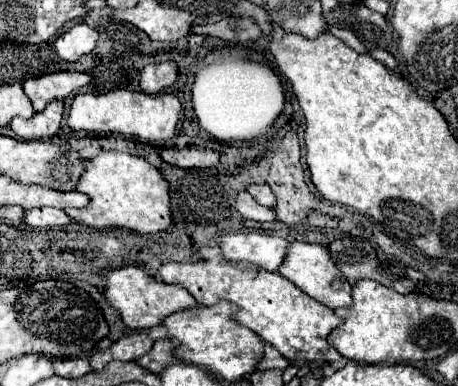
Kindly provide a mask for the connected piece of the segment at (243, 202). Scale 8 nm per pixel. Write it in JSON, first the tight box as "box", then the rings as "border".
{"box":[235,192,275,222],"border":[[[239,192],[237,198],[235,198],[235,208],[237,212],[247,218],[247,220],[259,220],[259,222],[273,222],[275,220],[275,214],[271,208],[265,208],[265,206],[259,206],[253,196],[249,196],[247,192]]]}

